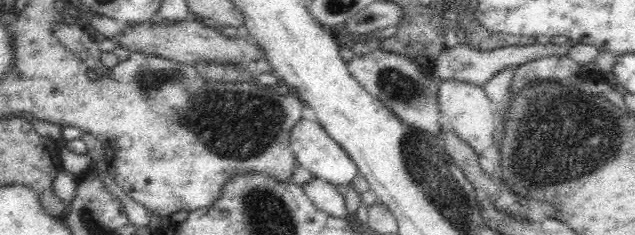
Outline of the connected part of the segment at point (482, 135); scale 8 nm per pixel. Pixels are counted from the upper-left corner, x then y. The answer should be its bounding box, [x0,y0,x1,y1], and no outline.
[438,79,496,156]

